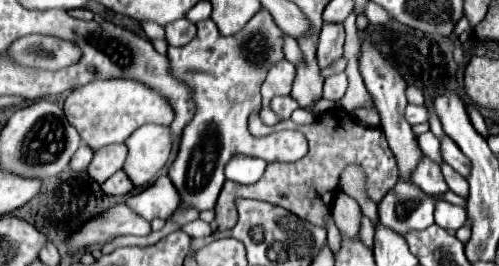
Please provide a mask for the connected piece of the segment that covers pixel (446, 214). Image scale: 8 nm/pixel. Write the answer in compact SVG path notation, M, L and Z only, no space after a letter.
M437 202L435 208L435 222L445 230L459 230L465 222L467 214L461 206L453 206L449 202Z

